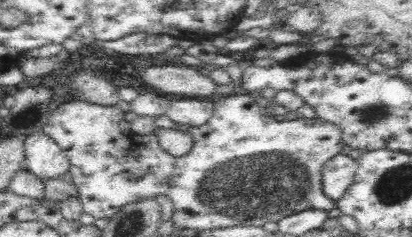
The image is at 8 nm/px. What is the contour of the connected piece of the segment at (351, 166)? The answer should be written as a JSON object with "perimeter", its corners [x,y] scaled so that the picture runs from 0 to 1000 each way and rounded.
{"perimeter":[[[816,654],[779,717],[784,810],[813,861],[859,772],[867,730],[867,679],[840,654]]]}

